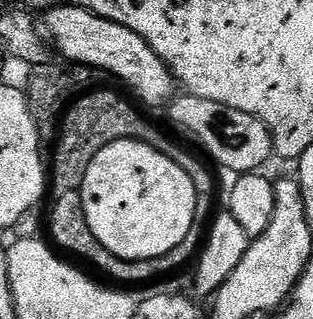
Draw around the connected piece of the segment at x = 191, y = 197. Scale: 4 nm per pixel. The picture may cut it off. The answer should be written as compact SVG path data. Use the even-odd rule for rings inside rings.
M120 139L108 143L90 163L80 188L87 223L106 247L120 259L154 259L171 253L194 230L197 223L197 186L171 157L159 153L140 139Z

